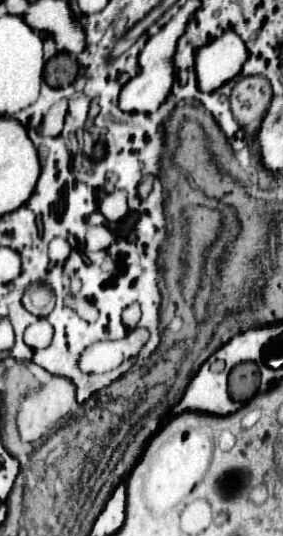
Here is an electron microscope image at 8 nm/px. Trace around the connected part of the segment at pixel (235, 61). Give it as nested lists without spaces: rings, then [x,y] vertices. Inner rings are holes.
[[[226,30],[226,34],[222,34],[220,38],[214,38],[214,42],[200,46],[194,54],[194,72],[196,72],[198,90],[214,92],[228,80],[236,78],[238,74],[240,77],[257,74],[266,77],[266,74],[260,74],[262,68],[256,56],[252,56],[252,50],[254,48],[242,42],[242,38],[234,34],[234,30]],[[242,62],[245,64],[248,62],[248,74],[242,74],[244,70]]]

